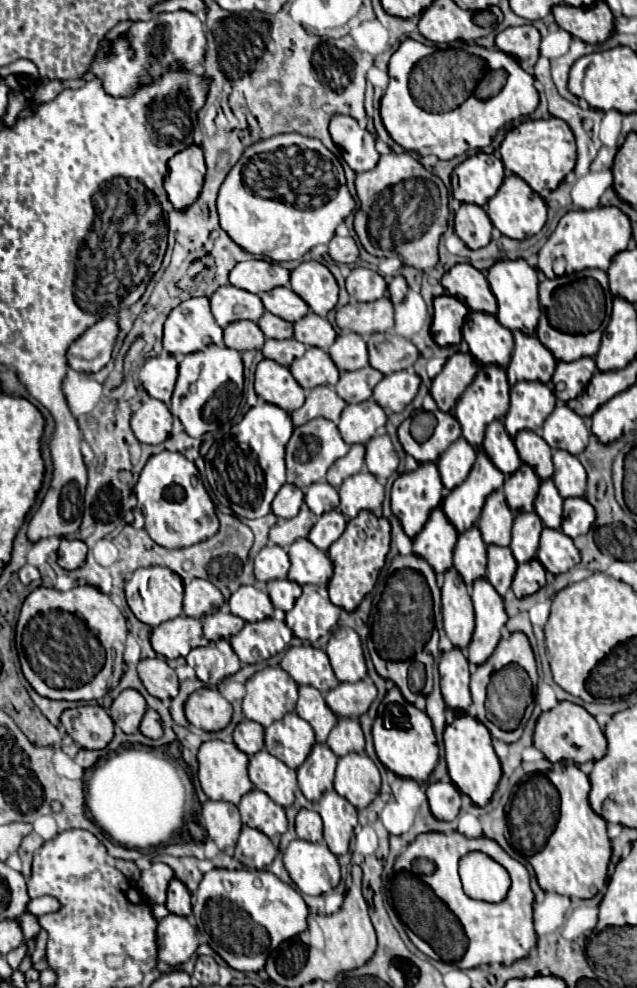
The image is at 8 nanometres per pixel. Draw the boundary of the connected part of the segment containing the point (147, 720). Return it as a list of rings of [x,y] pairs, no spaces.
[[[147,709],[145,717],[141,721],[141,733],[149,739],[159,739],[163,735],[163,723],[161,723],[161,717],[157,711]]]

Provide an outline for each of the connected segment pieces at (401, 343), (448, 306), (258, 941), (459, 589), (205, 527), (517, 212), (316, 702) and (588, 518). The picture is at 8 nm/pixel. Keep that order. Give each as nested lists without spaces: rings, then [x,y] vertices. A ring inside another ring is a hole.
[[[373,333],[369,339],[369,363],[383,375],[413,367],[419,357],[417,347],[397,333]]]
[[[451,295],[435,297],[433,305],[435,305],[435,315],[433,315],[431,333],[433,333],[435,343],[441,347],[457,345],[461,341],[463,321],[469,313],[467,305],[463,305],[463,301]]]
[[[213,869],[199,883],[199,891],[193,897],[193,915],[199,921],[199,933],[203,941],[219,953],[229,967],[237,971],[259,971],[265,965],[267,953],[277,949],[289,937],[295,937],[307,929],[307,905],[297,889],[283,883],[269,871],[247,871],[247,869]]]
[[[455,569],[445,573],[445,583],[441,589],[441,611],[443,625],[449,641],[457,649],[465,649],[471,643],[471,633],[475,629],[475,615],[467,585]]]
[[[161,451],[149,457],[135,485],[135,495],[145,517],[145,531],[161,547],[189,547],[209,539],[219,529],[215,505],[203,487],[199,471],[181,453]]]
[[[509,175],[509,177],[505,177],[497,195],[491,197],[491,201],[487,203],[487,215],[489,215],[491,223],[505,237],[523,241],[523,239],[529,239],[531,235],[537,235],[543,229],[543,225],[547,221],[547,207],[545,207],[545,201],[521,177]]]
[[[299,685],[299,701],[295,713],[303,717],[315,731],[315,739],[319,743],[327,741],[329,731],[335,727],[337,717],[335,713],[327,707],[323,695],[309,685]]]
[[[583,497],[565,499],[563,507],[563,533],[571,539],[585,535],[595,523],[595,509]]]

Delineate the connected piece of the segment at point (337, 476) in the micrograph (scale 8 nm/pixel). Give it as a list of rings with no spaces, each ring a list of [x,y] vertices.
[[[353,445],[347,457],[341,457],[339,461],[335,461],[335,465],[331,465],[331,469],[327,471],[327,483],[331,483],[333,487],[339,487],[343,479],[359,473],[363,463],[365,463],[365,447]]]

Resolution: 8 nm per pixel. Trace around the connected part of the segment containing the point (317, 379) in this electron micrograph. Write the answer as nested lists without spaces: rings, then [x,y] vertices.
[[[309,347],[303,357],[291,363],[291,373],[303,389],[319,385],[335,385],[339,381],[339,369],[325,349]]]

